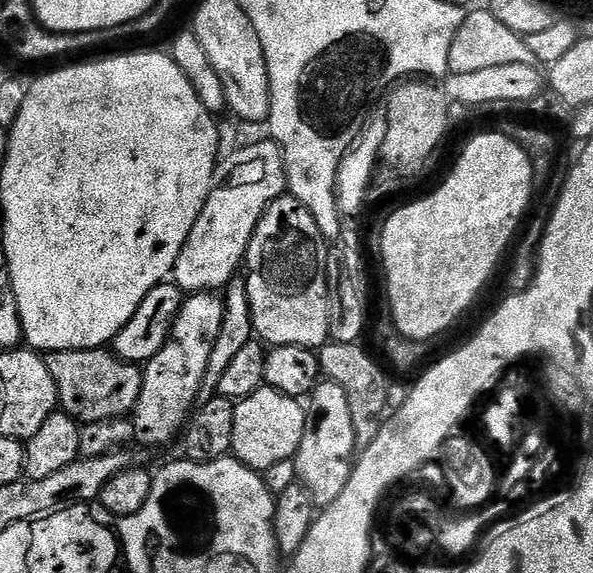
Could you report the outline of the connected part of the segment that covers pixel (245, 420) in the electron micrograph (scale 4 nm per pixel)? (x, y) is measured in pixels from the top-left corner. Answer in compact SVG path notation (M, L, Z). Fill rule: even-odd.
M267 386L259 388L236 404L231 455L253 472L263 474L270 466L295 457L307 421L305 405L297 397L287 396Z

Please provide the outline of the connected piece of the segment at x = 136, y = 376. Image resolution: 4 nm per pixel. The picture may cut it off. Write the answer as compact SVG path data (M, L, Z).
M104 348L50 352L46 359L59 407L81 425L127 417L136 405L142 384L141 369L120 360L114 352Z

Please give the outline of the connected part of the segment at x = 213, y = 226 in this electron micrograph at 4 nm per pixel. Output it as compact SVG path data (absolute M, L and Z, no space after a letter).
M265 138L261 144L248 144L245 148L230 153L225 160L223 157L217 163L206 206L202 206L202 214L198 214L198 222L194 222L194 230L190 230L190 238L186 238L186 246L182 246L182 254L178 254L178 262L171 274L171 279L181 293L216 292L227 288L228 283L238 275L245 263L248 243L262 214L268 209L270 202L285 195L287 187L284 153L271 139Z

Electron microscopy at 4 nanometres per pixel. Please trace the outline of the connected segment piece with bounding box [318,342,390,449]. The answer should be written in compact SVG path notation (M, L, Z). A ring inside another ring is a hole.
M329 342L319 349L318 355L321 373L338 386L342 386L342 390L346 390L346 402L350 402L350 419L354 421L354 438L361 449L366 449L370 442L374 442L374 438L378 438L382 421L388 412L386 390L390 380L389 377L384 377L383 370L372 361L371 354L360 347L359 343Z

